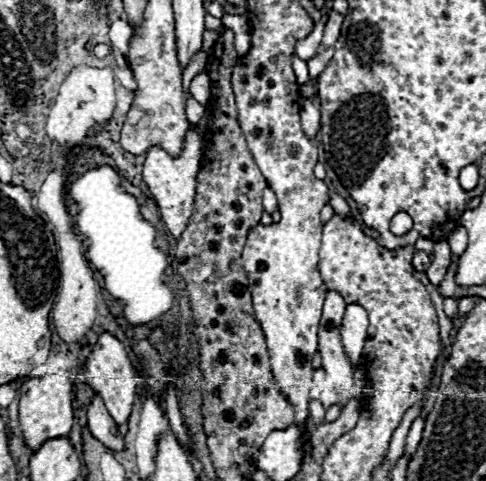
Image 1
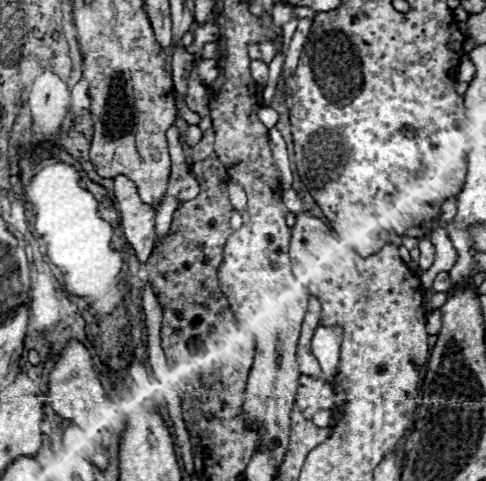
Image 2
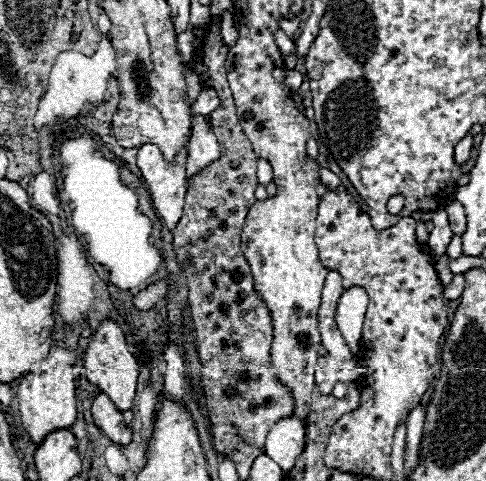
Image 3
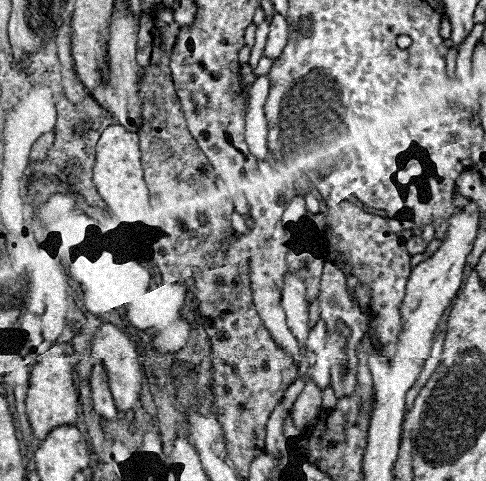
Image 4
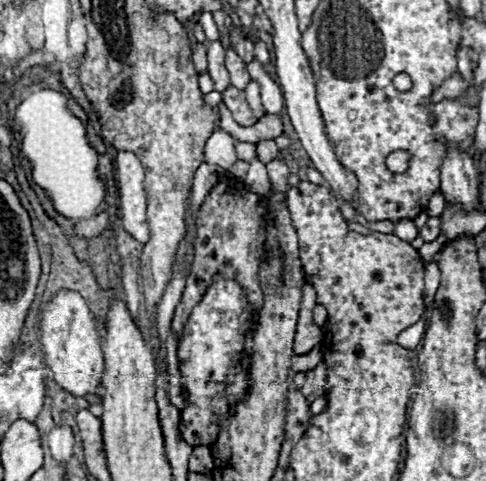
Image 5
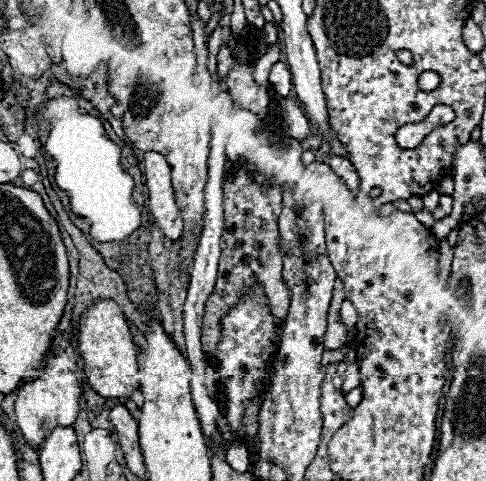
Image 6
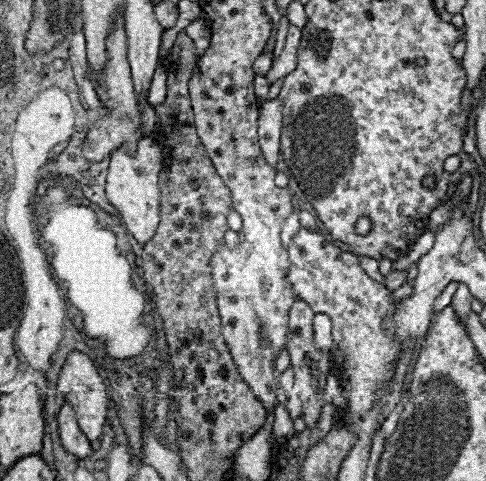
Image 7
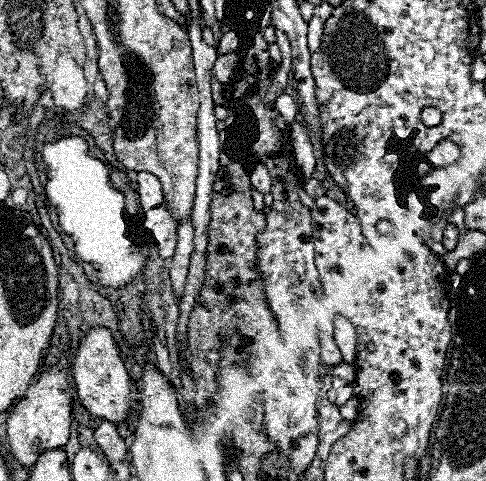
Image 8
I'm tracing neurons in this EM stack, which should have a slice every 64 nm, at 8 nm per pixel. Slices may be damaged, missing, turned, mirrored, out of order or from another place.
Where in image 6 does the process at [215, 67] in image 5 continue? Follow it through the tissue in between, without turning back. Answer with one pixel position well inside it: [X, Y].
[225, 58]

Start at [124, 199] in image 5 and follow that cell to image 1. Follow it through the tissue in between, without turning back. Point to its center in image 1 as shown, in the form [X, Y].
[174, 180]

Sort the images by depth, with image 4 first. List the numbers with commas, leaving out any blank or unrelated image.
4, 7, 1, 3, 2, 8, 6, 5

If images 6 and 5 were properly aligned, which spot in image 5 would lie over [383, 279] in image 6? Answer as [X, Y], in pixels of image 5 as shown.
[353, 291]

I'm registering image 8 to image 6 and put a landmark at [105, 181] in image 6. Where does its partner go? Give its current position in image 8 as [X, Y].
[96, 200]

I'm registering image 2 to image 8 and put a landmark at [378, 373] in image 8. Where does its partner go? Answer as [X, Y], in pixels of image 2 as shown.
[353, 384]

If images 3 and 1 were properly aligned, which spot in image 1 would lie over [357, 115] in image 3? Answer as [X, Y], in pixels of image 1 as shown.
[366, 135]

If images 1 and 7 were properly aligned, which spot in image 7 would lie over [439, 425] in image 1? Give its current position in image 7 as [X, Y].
[409, 429]

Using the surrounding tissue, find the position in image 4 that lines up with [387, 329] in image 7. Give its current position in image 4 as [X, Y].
[416, 291]

